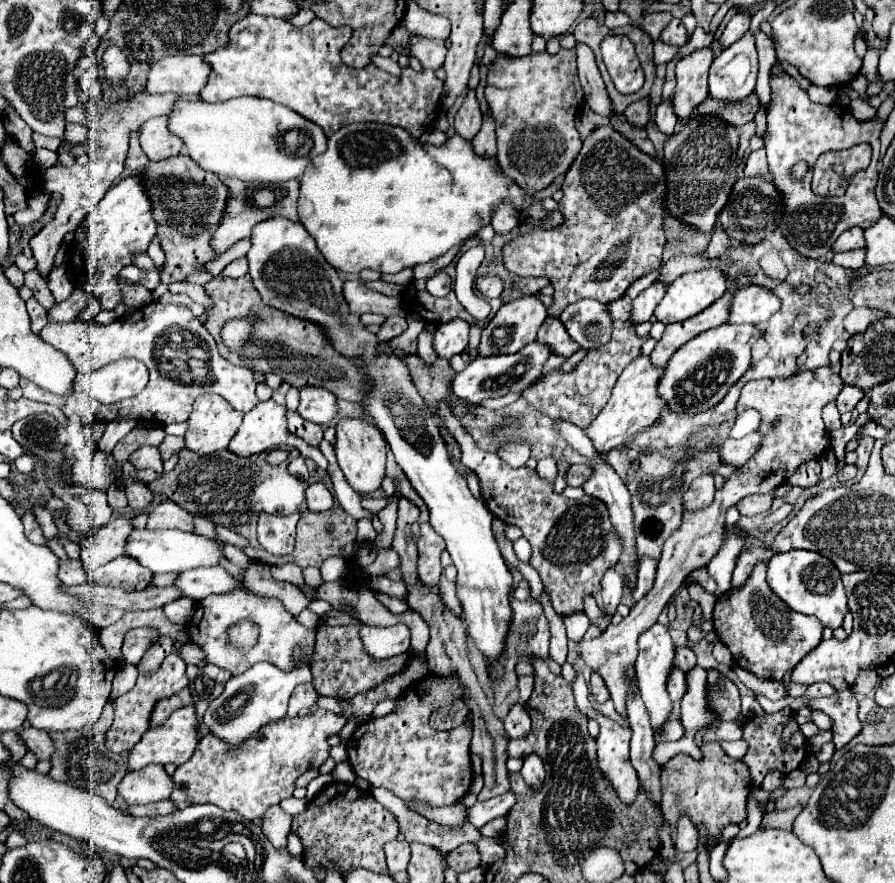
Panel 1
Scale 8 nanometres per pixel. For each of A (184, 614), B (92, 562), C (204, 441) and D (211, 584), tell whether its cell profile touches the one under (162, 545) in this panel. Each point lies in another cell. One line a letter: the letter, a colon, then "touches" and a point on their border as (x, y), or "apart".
A: apart
B: touches (127, 541)
C: apart
D: touches (198, 567)

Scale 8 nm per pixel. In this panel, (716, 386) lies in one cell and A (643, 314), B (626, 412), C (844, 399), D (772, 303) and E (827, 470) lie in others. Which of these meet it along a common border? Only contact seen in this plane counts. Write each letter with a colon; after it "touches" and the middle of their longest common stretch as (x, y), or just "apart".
A: apart
B: touches (659, 391)
C: apart
D: touches (745, 323)
E: apart

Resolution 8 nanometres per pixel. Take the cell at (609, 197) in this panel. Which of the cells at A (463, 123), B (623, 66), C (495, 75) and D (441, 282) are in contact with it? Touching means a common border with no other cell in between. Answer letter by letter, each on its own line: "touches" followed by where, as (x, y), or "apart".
A: apart
B: apart
C: touches (574, 158)
D: apart

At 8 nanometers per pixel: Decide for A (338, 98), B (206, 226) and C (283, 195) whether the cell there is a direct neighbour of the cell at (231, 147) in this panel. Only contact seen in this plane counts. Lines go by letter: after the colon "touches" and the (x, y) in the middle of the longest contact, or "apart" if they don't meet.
A: touches (275, 102)
B: touches (202, 166)
C: touches (260, 180)

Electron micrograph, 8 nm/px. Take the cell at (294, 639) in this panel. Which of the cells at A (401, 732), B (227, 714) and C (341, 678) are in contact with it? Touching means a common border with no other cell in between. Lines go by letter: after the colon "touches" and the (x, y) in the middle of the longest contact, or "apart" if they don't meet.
A: apart
B: touches (267, 662)
C: touches (313, 646)

